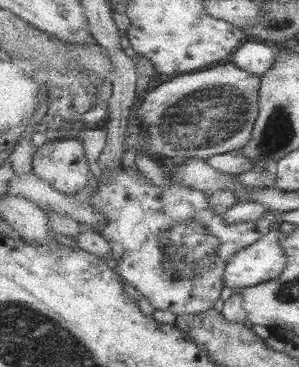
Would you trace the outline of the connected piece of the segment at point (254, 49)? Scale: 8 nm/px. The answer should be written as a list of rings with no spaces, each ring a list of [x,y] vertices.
[[[245,41],[232,54],[232,61],[240,69],[244,69],[256,77],[261,77],[272,67],[277,49],[278,45],[272,48],[267,45],[261,45],[260,43]]]

